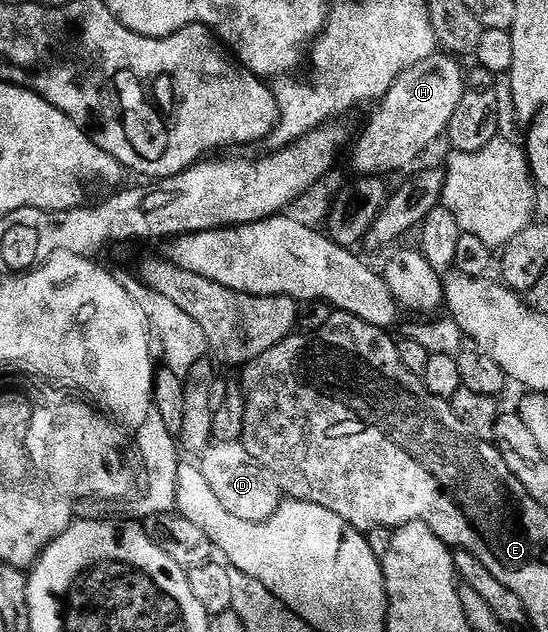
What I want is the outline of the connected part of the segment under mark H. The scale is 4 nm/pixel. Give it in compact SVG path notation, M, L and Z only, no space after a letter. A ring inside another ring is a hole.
M434 55L403 70L385 98L372 110L373 118L366 123L353 149L353 165L358 174L397 173L415 164L440 137L442 140L446 136L451 115L455 115L455 107L459 107L467 88L460 64L456 56Z

